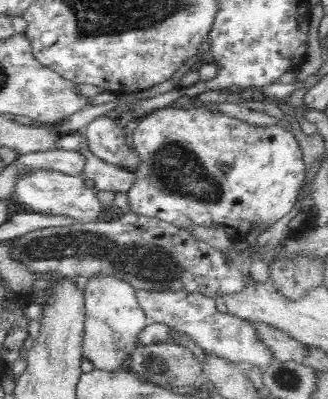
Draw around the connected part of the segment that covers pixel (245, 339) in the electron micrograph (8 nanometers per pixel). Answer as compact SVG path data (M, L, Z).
M136 289L136 297L146 314L148 324L164 324L176 332L187 334L205 353L225 356L235 362L246 361L259 368L269 367L276 360L270 345L262 341L260 331L254 322L231 313L219 313L216 309L216 299L213 297L185 289L181 291Z

